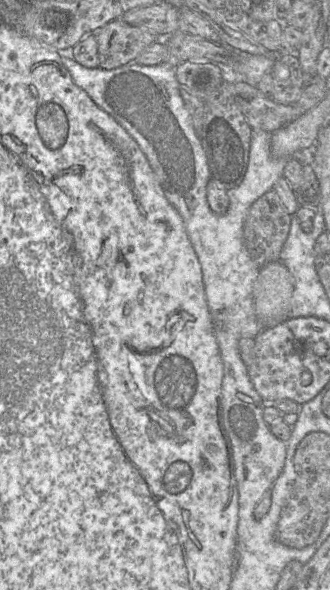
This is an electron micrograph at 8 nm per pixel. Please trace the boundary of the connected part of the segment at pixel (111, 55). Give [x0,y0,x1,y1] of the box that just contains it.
[93,18,169,70]

